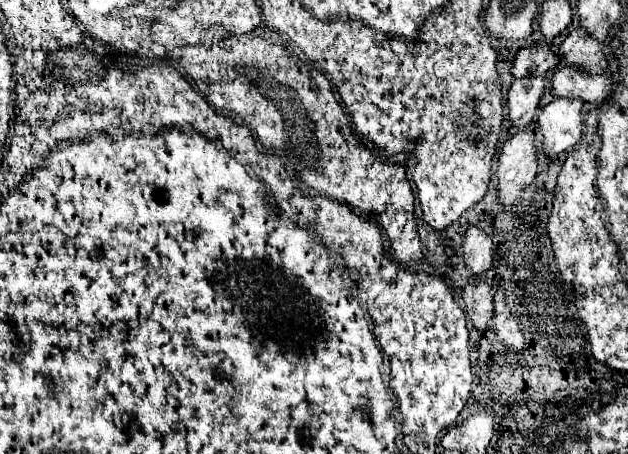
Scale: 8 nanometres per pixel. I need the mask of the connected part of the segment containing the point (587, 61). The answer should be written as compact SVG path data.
M573 28L563 40L559 52L569 64L579 64L591 74L603 74L607 70L607 58L603 46L583 28Z

